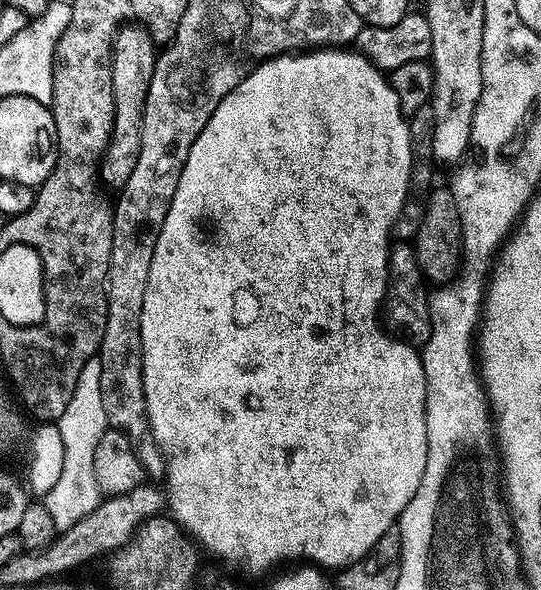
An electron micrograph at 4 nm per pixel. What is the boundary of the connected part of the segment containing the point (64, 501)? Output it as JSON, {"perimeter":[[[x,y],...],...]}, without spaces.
{"perimeter":[[[97,357],[84,364],[84,369],[80,371],[80,380],[76,380],[76,392],[72,392],[72,400],[68,400],[64,416],[56,420],[60,440],[63,441],[64,468],[60,468],[60,477],[56,480],[56,485],[44,495],[44,505],[60,532],[72,528],[76,520],[82,520],[100,501],[96,472],[92,472],[92,460],[96,456],[96,444],[108,428],[104,400],[100,400],[101,371],[102,365]]]}

